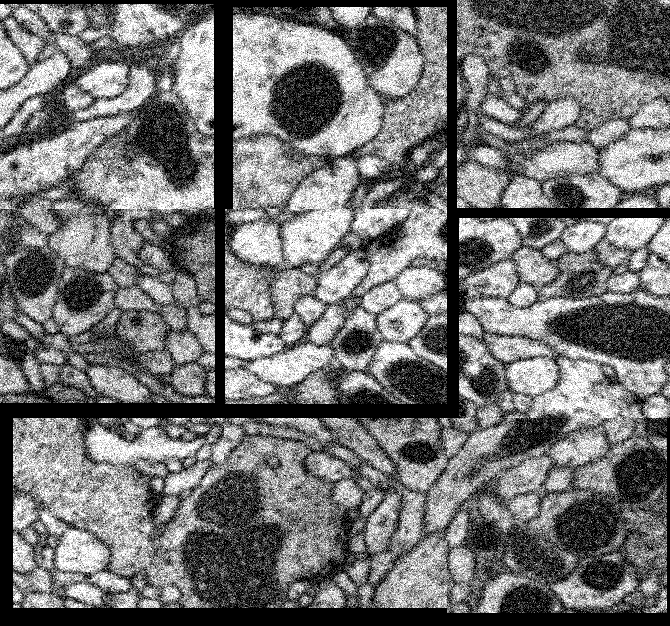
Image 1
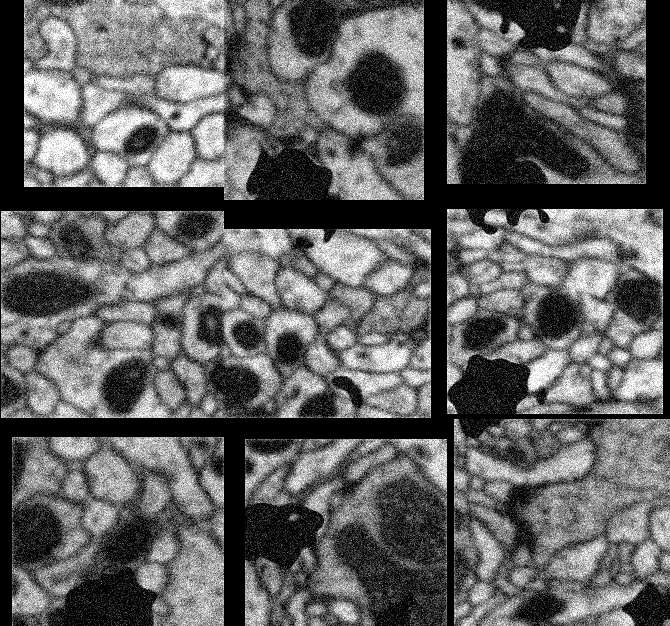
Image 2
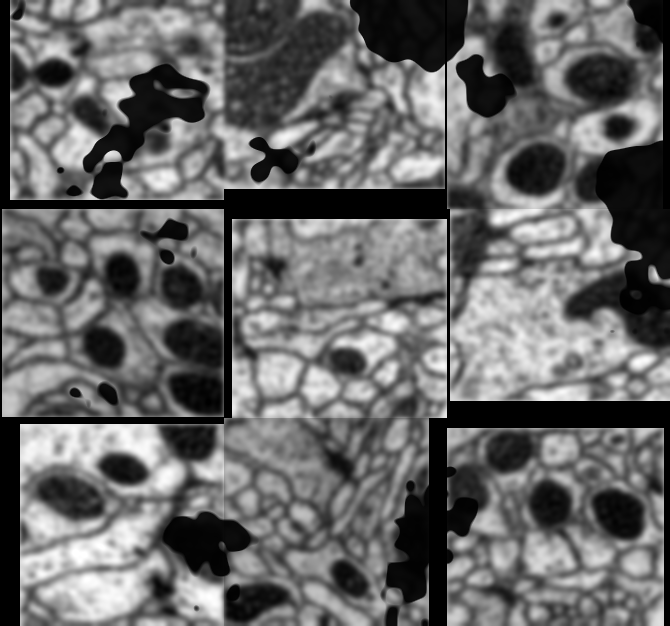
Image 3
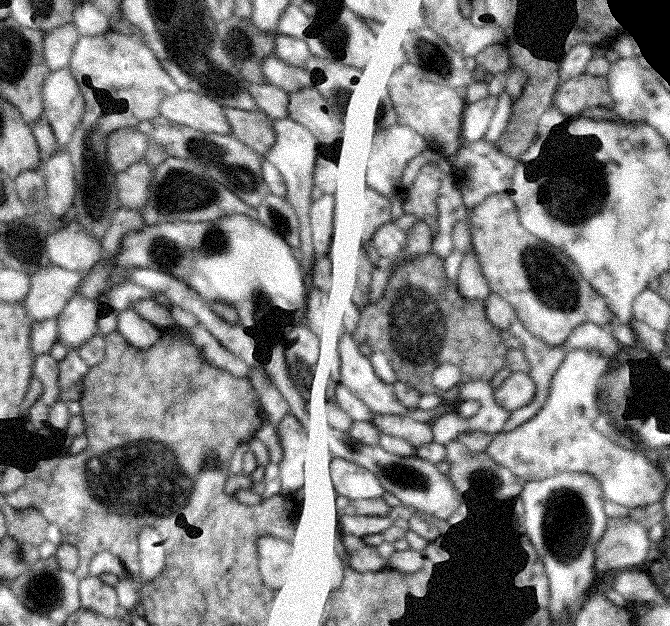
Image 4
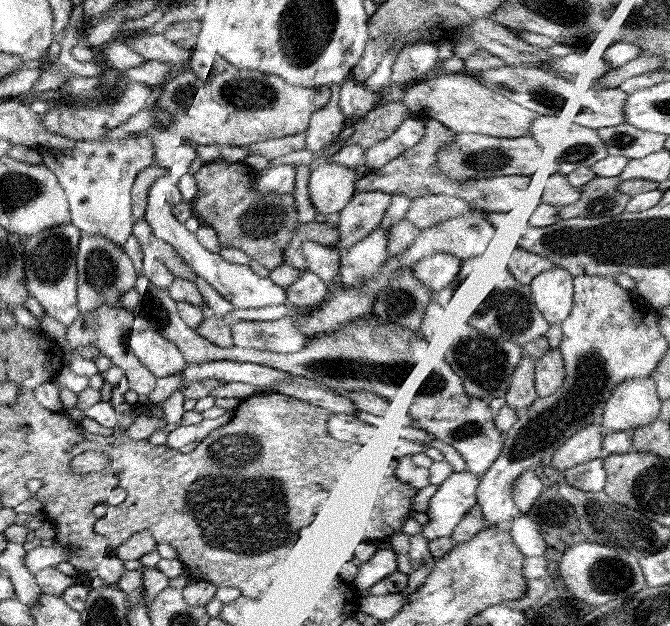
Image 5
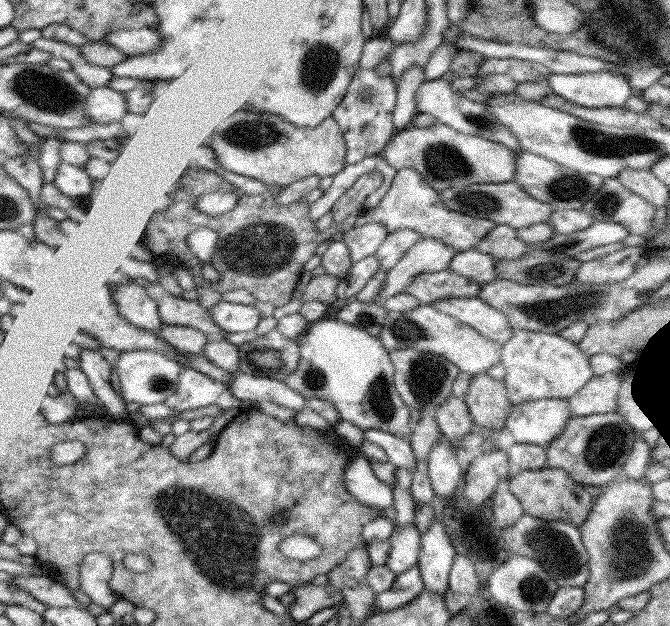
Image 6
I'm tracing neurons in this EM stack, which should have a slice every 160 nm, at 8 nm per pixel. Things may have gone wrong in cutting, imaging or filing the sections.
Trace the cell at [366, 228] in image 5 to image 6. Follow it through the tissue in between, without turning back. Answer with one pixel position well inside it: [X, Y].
[361, 242]

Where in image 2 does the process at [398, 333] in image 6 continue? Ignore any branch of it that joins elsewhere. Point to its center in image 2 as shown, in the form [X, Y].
[208, 323]

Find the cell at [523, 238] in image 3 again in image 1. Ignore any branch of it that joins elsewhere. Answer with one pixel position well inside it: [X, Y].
[110, 80]

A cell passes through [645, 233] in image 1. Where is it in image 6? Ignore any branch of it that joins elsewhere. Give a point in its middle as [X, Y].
[599, 235]

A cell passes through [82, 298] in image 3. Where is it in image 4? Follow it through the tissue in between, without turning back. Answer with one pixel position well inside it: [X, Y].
[320, 218]

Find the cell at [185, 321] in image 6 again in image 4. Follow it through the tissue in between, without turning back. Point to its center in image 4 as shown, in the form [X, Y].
[417, 433]

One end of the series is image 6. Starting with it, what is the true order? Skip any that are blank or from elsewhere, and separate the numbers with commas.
6, 4, 5, 1, 2, 3

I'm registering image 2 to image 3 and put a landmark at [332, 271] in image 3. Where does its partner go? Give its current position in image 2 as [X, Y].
[164, 37]

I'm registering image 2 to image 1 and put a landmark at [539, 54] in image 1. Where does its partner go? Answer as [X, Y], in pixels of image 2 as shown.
[204, 14]

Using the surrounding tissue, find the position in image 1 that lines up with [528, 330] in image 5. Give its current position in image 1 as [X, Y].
[494, 398]

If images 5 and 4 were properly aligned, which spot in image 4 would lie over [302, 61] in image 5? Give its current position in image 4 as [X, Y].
[548, 209]

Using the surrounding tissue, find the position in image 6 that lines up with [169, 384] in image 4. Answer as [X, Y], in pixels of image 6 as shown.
[305, 485]

